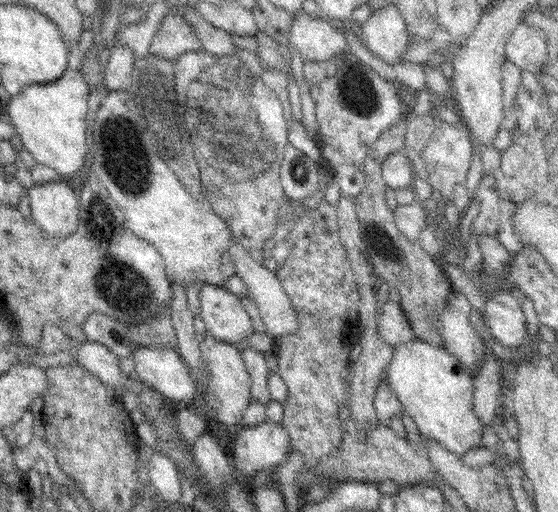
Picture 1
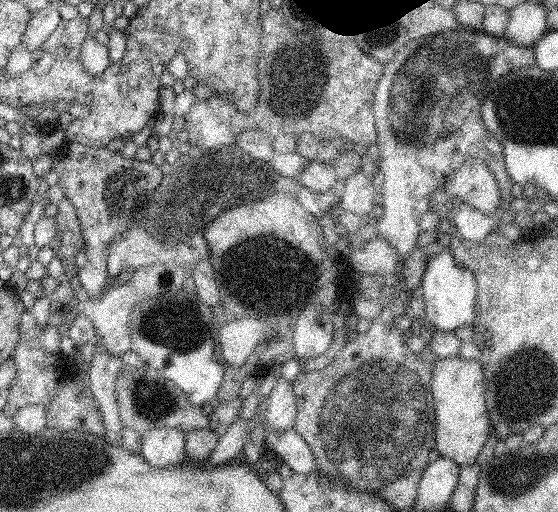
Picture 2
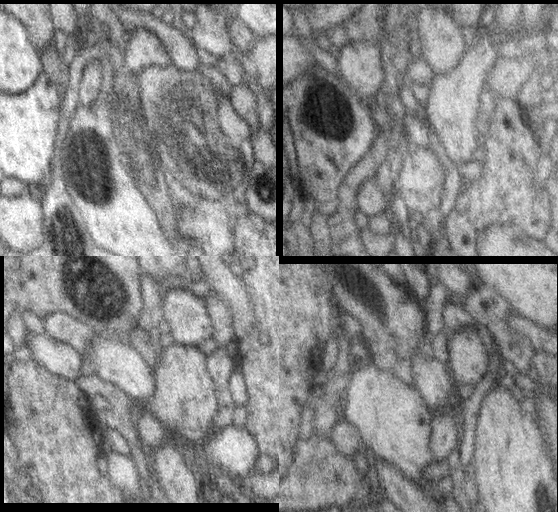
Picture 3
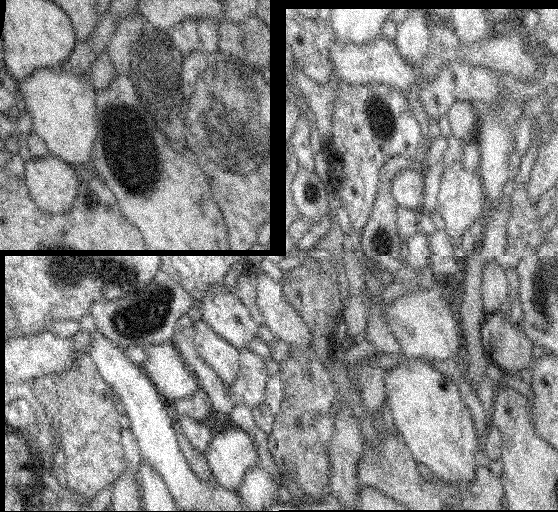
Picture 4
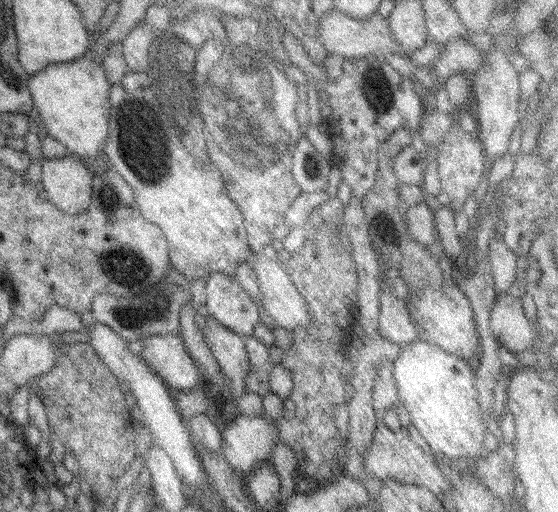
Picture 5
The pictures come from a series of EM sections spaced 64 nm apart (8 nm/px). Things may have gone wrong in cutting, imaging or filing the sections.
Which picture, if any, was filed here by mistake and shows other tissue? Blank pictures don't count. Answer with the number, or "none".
2

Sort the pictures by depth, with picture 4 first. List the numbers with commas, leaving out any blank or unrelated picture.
4, 5, 1, 3

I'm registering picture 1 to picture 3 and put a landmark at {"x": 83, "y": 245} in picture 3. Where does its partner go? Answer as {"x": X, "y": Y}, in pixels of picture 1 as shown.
{"x": 117, "y": 230}

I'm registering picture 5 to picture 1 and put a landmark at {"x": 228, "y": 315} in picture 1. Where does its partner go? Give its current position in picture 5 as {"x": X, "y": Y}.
{"x": 231, "y": 302}

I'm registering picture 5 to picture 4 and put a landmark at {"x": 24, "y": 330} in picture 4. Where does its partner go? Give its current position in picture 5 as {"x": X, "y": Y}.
{"x": 32, "y": 327}

